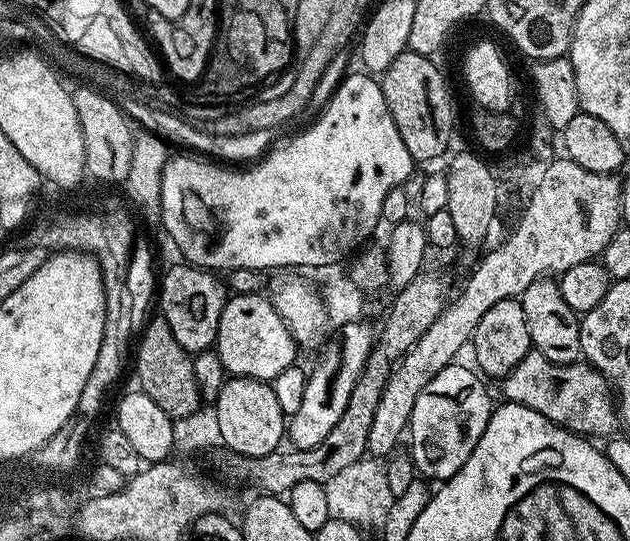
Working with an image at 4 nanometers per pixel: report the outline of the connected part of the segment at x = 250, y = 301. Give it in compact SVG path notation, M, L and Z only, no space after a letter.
M265 293L257 294L234 294L227 297L226 307L220 316L220 328L218 329L218 341L216 352L224 364L227 375L240 378L261 378L272 380L284 372L284 368L295 365L294 358L300 353L299 347L290 334L290 329L286 327L286 321L276 312L273 301L269 297L265 298Z

